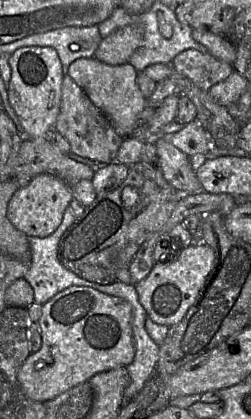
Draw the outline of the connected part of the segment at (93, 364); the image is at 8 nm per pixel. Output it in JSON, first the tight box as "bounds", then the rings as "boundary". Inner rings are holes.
{"bounds":[18,286,135,401],"boundary":[[[72,286],[53,296],[42,305],[41,348],[18,371],[24,394],[33,401],[47,401],[97,373],[130,365],[135,358],[132,320],[127,301],[91,287]]]}

